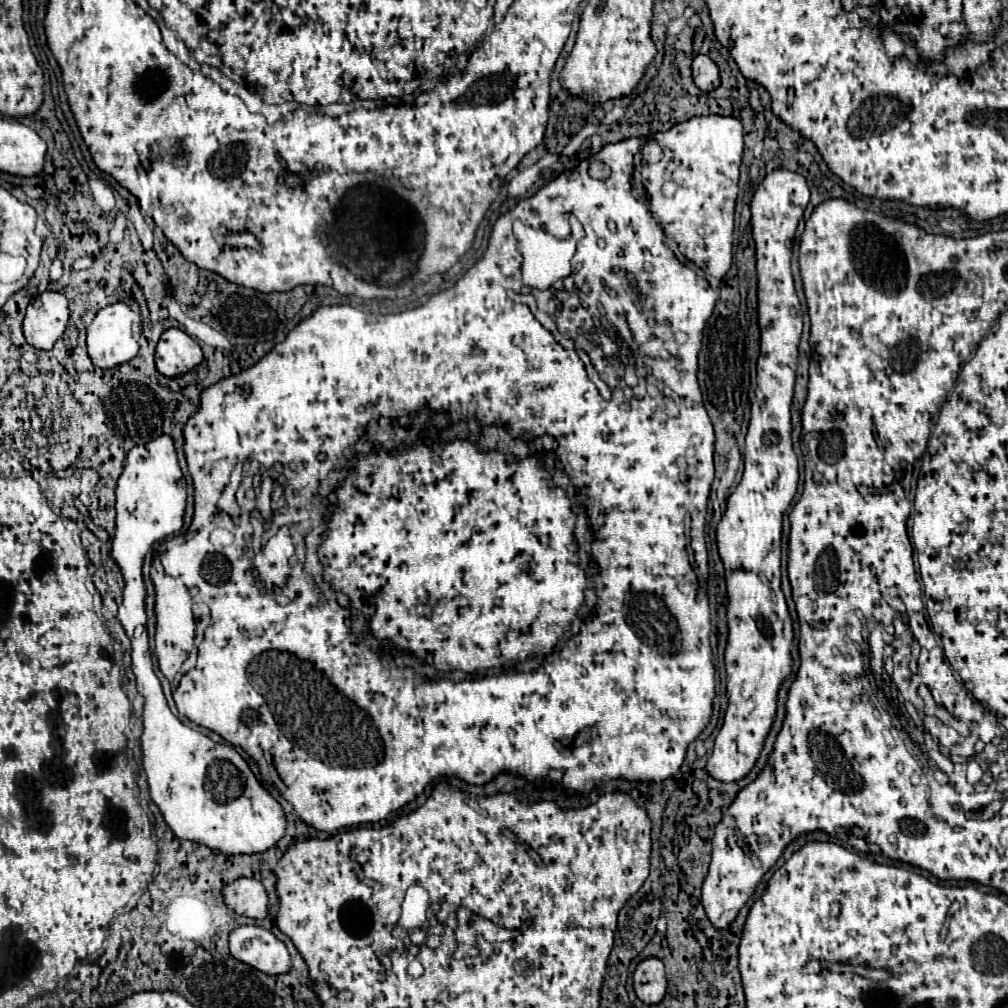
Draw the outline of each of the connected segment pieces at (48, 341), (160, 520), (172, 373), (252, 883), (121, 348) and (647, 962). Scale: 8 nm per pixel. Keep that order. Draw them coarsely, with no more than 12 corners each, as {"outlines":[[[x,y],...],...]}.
{"outlines":[[[61,292],[31,300],[23,320],[25,340],[53,348],[69,320]],[[169,436],[127,452],[111,556],[119,622],[145,616],[141,566],[183,526],[187,488]],[[183,330],[161,334],[155,364],[175,378],[201,364],[199,342]],[[239,878],[223,888],[235,914],[265,918],[269,898],[255,878]],[[125,302],[97,312],[87,328],[99,368],[137,356],[141,318]],[[645,958],[633,972],[639,1000],[659,1004],[667,990],[659,958]]]}

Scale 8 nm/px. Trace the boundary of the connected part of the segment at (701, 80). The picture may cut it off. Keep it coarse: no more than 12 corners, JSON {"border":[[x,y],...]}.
{"border":[[705,54],[693,60],[693,80],[703,92],[719,88],[717,64]]}

